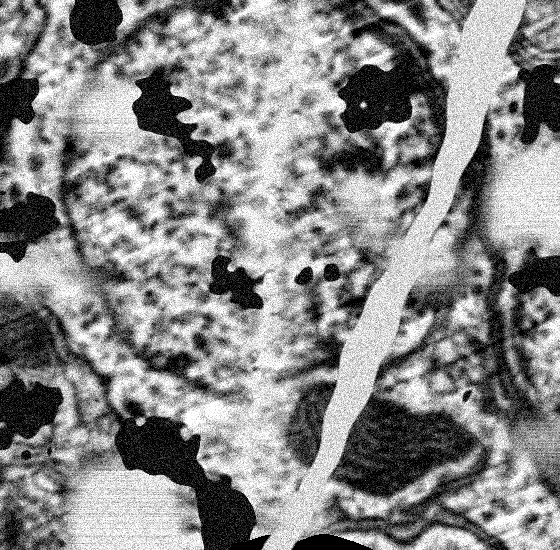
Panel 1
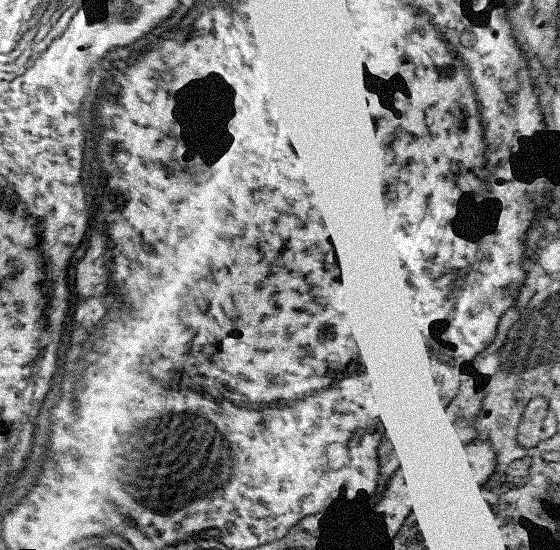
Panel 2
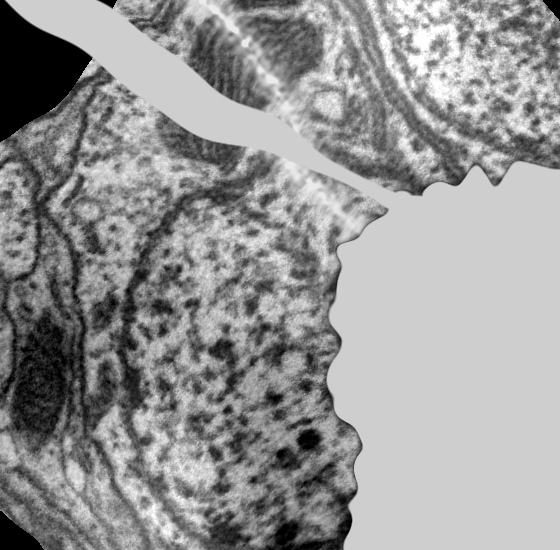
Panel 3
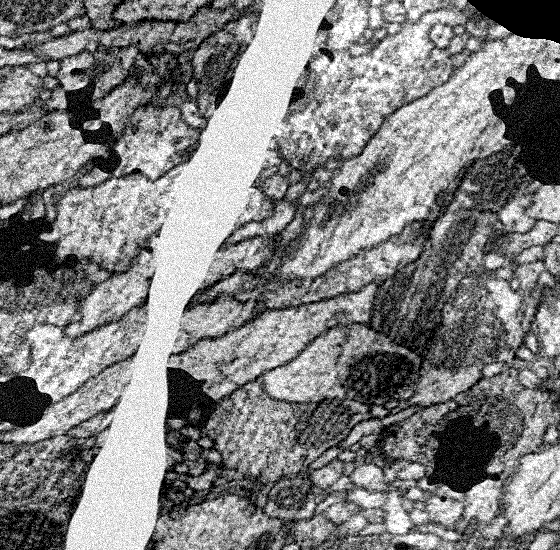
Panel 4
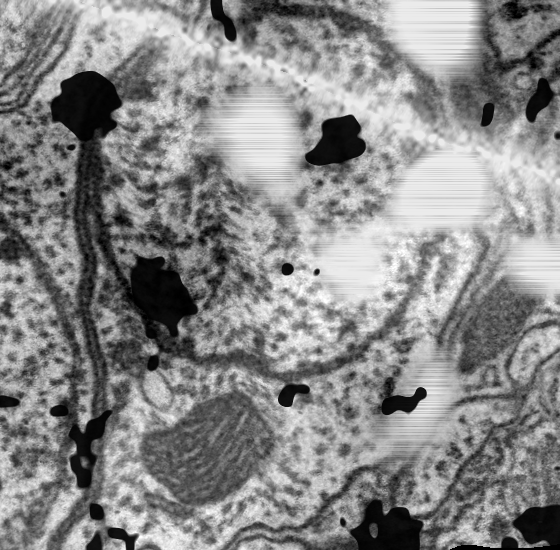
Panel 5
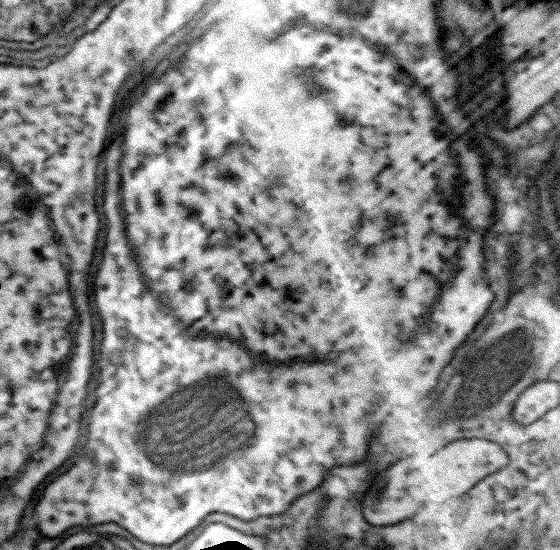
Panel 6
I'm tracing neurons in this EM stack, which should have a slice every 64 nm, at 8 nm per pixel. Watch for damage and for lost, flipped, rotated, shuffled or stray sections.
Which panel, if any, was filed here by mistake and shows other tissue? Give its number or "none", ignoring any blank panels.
4

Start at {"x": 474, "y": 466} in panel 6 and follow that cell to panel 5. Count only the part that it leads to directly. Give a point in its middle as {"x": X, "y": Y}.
{"x": 422, "y": 487}

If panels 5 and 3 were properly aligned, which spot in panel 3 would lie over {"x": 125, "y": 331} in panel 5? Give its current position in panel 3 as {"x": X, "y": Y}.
{"x": 382, "y": 147}

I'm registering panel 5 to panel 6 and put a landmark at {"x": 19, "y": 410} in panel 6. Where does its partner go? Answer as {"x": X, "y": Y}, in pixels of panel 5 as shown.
{"x": 35, "y": 453}

